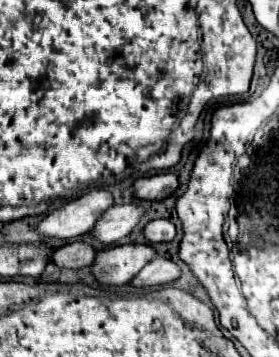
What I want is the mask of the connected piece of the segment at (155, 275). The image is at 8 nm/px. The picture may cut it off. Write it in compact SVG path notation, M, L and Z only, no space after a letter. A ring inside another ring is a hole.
M155 257L137 273L129 283L133 287L153 287L153 285L165 285L175 281L181 275L181 269L171 261L163 257Z

